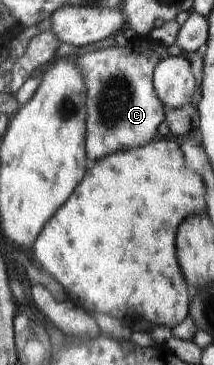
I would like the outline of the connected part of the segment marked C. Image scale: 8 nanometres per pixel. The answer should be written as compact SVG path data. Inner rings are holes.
M150 34L135 36L127 40L126 45L109 46L104 49L77 55L72 64L79 69L85 81L85 113L86 116L86 145L87 165L99 161L105 155L111 155L115 151L127 151L129 147L143 147L158 134L158 127L165 120L166 111L158 98L156 98L153 86L153 73L159 61L169 57L168 49Z

